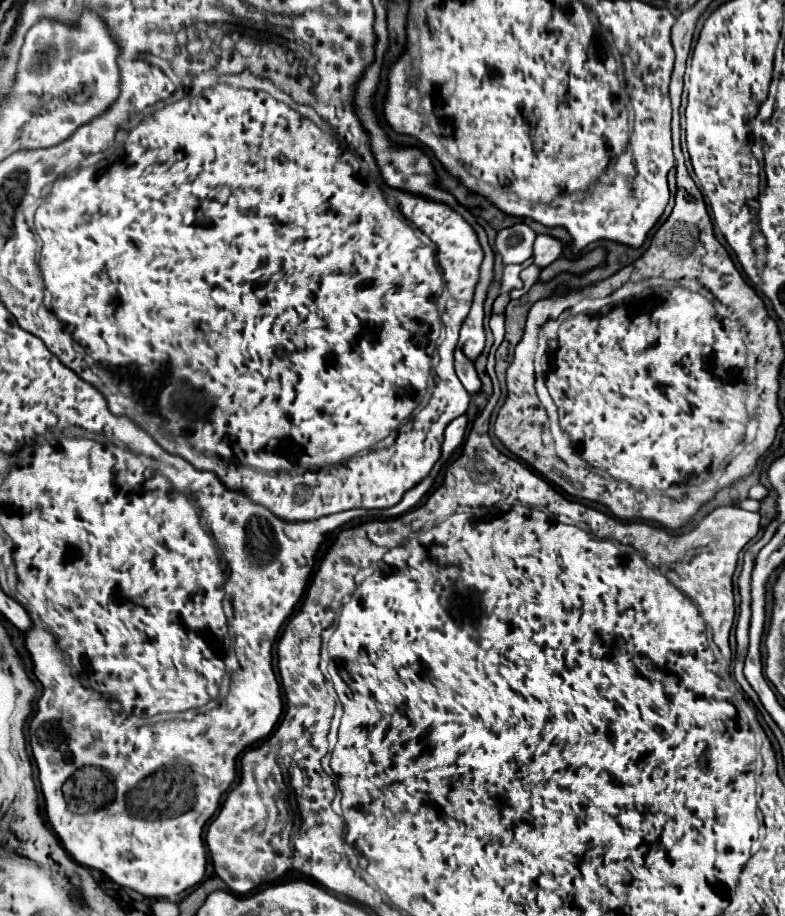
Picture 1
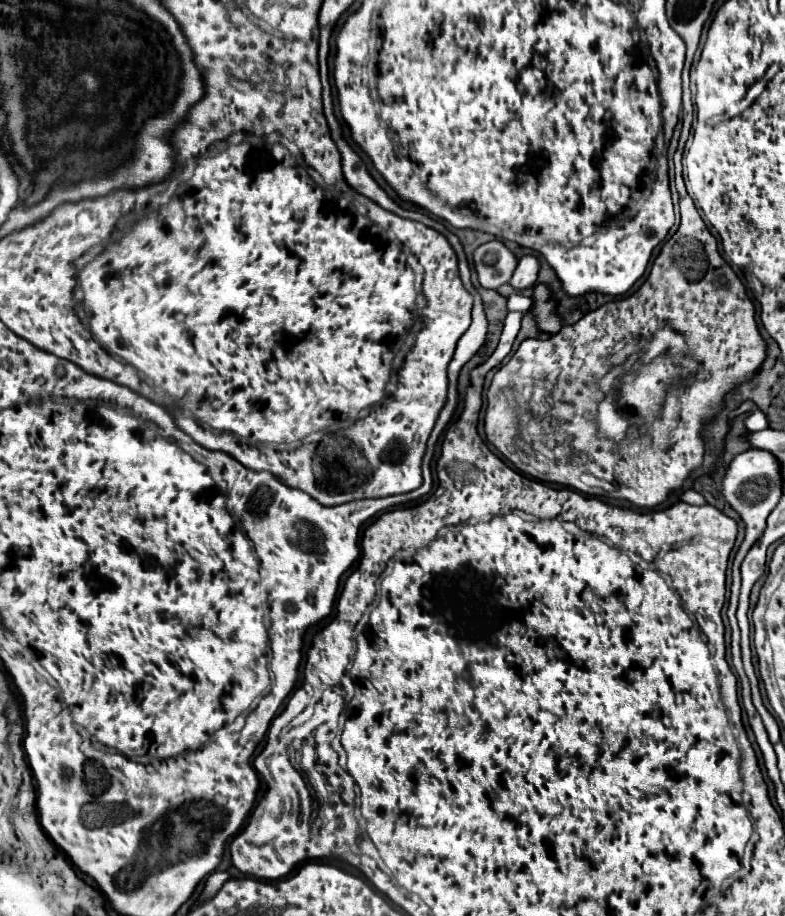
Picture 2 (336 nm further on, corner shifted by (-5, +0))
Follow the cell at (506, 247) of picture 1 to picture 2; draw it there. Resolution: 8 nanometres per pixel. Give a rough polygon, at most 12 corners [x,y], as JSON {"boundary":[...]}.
{"boundary":[[491,240],[473,252],[477,280],[497,290],[507,284],[517,258]]}

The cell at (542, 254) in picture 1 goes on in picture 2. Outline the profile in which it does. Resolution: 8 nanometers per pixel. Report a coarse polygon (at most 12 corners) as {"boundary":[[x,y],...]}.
{"boundary":[[523,256],[509,280],[515,290],[535,286],[539,260]]}

